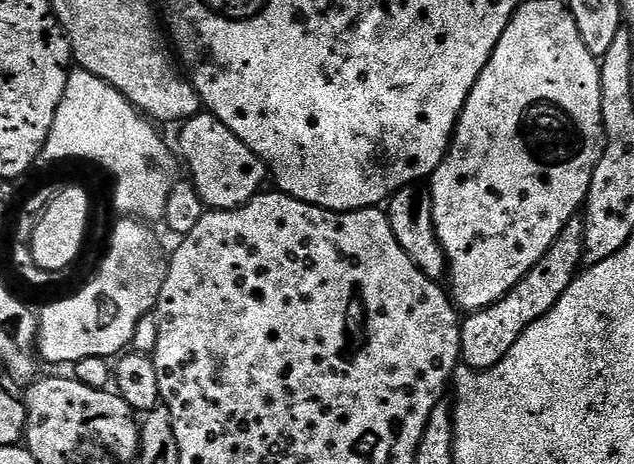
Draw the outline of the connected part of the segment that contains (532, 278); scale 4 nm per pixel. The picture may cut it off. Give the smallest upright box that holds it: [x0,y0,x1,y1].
[461,218,585,370]

